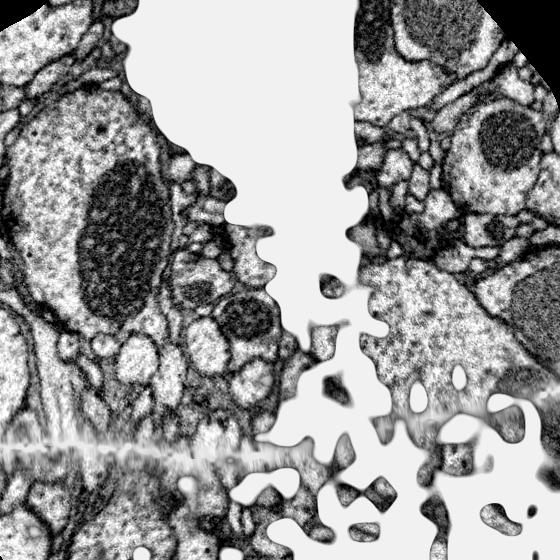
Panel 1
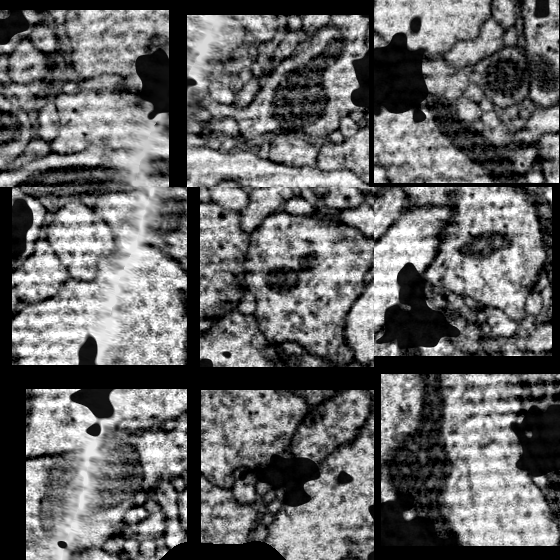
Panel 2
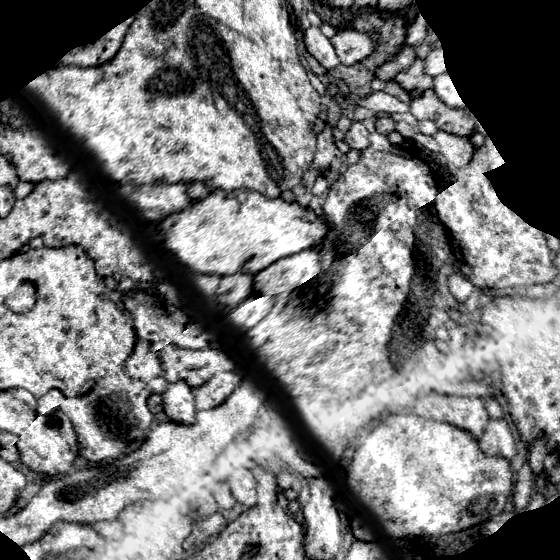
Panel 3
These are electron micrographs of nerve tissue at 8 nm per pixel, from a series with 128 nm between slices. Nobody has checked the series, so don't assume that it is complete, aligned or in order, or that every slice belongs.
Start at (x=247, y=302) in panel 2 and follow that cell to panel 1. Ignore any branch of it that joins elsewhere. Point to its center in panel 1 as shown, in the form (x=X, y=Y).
(x=250, y=317)

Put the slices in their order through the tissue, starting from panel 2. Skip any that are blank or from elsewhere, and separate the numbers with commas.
2, 3, 1

